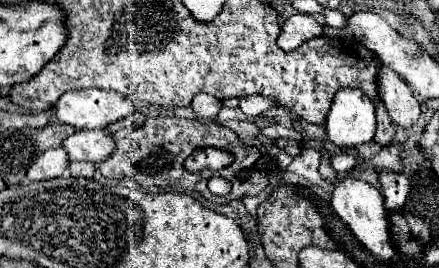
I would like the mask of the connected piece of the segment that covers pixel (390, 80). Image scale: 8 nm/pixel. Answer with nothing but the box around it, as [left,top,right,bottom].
[378,66,420,129]

